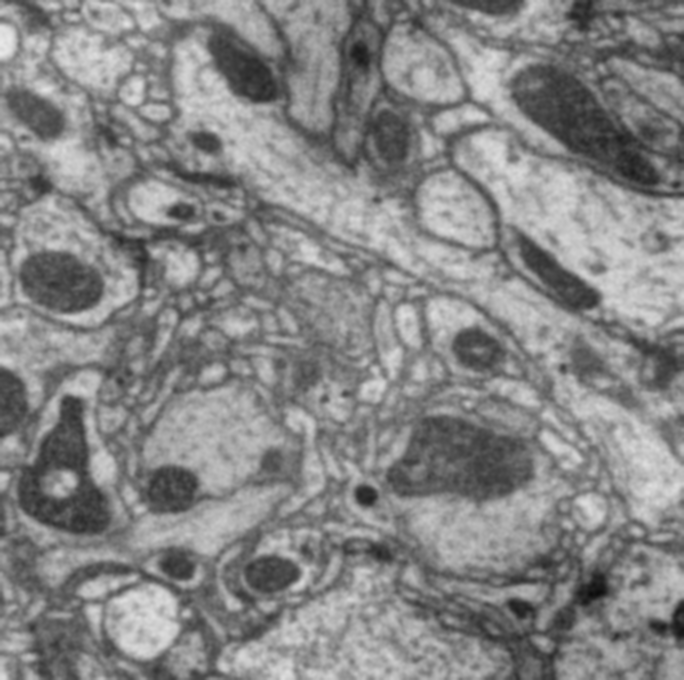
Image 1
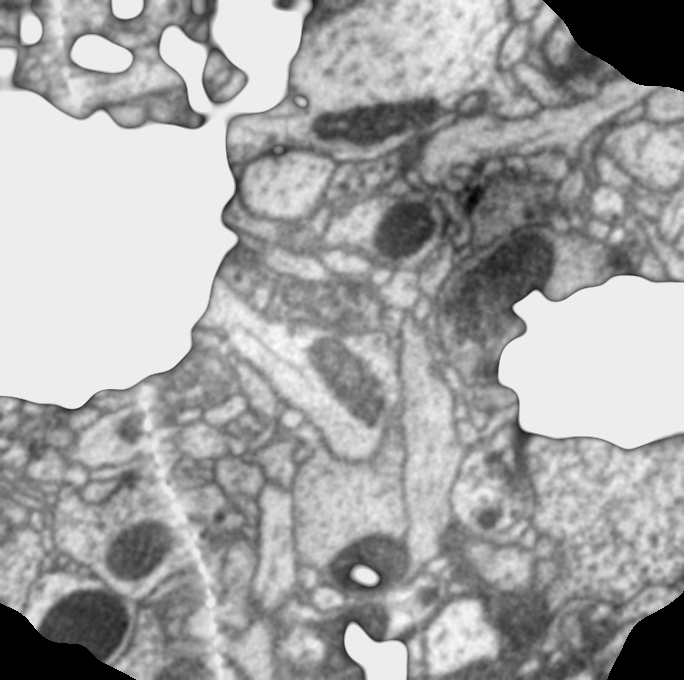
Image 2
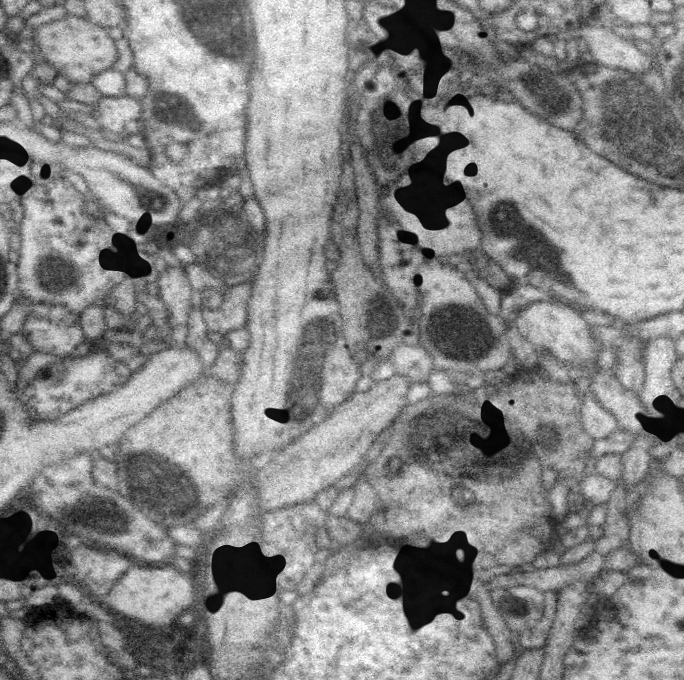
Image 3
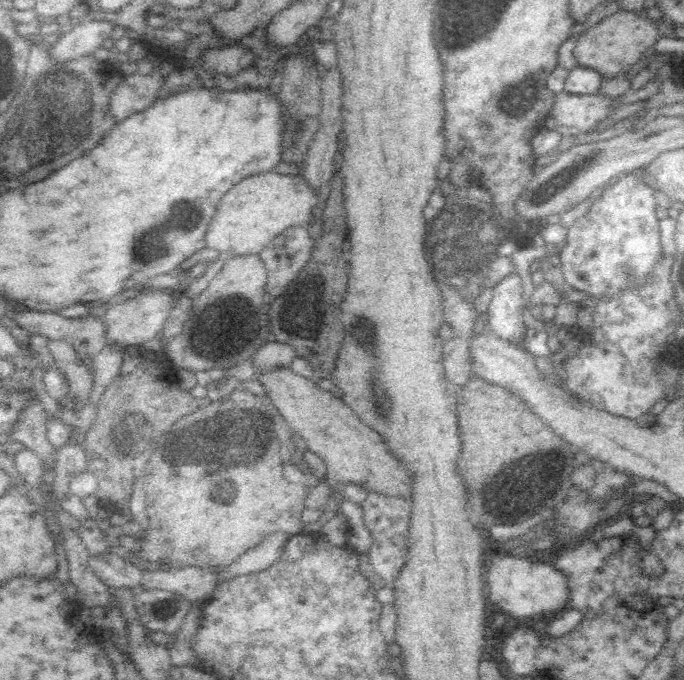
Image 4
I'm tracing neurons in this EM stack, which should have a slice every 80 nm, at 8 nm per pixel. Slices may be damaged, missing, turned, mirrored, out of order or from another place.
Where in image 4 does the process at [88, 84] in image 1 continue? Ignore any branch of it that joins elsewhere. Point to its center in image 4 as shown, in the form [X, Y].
[610, 48]

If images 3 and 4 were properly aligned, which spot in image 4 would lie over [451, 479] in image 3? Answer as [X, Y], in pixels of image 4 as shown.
[232, 479]

